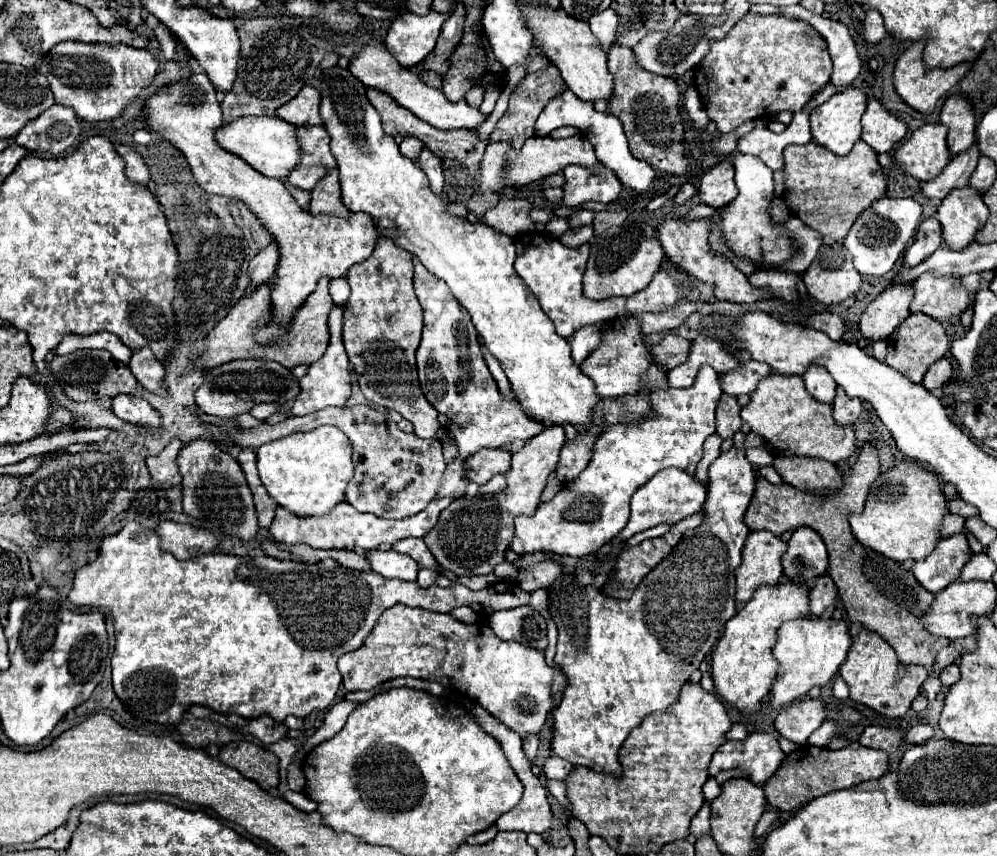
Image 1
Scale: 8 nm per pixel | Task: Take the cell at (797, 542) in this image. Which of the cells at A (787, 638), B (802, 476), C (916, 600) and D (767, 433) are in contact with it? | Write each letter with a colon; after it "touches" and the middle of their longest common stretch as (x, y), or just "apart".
A: apart
B: apart
C: touches (821, 539)
D: apart

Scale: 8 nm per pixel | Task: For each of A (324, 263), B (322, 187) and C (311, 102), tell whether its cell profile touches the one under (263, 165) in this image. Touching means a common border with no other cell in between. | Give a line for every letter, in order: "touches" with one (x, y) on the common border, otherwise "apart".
A: touches (243, 159)
B: apart
C: touches (285, 120)

